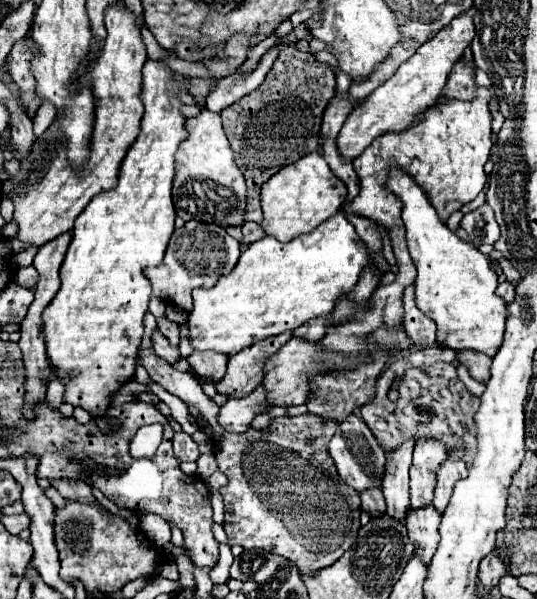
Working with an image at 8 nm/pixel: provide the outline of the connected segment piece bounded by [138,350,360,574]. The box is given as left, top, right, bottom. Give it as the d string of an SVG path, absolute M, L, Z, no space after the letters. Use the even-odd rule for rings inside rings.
M140 350L138 356L150 378L170 394L178 396L188 408L196 408L198 416L206 422L206 428L212 430L218 470L224 472L228 478L228 484L220 488L220 494L224 496L224 504L226 504L224 530L230 546L240 544L242 548L260 548L284 556L292 560L300 572L310 574L334 564L354 544L356 532L360 528L360 498L358 492L354 492L354 488L342 482L342 478L334 468L334 462L326 452L330 438L338 430L338 424L334 420L324 420L322 416L306 412L300 416L274 418L268 424L268 434L252 426L242 434L226 432L218 424L220 406L202 392L200 382L192 374L174 370L166 360L158 358L154 350Z

